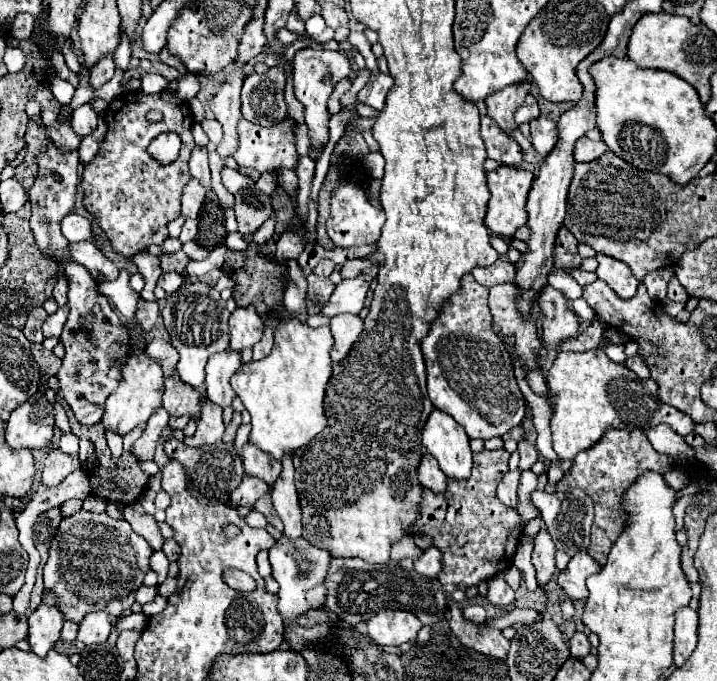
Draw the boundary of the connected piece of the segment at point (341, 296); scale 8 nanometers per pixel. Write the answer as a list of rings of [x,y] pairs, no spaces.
[[[376,268],[372,270],[364,270],[360,276],[352,278],[352,280],[342,280],[334,294],[330,296],[330,300],[326,302],[326,306],[322,308],[322,316],[336,316],[342,312],[352,312],[352,314],[360,314],[360,310],[364,308],[364,298],[366,292],[370,288],[372,278],[376,276]]]

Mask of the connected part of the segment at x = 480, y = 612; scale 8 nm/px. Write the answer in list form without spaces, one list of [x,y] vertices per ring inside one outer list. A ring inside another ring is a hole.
[[[468,604],[468,606],[462,608],[462,612],[464,612],[466,620],[470,620],[470,622],[476,622],[476,624],[486,622],[486,610],[478,604]]]

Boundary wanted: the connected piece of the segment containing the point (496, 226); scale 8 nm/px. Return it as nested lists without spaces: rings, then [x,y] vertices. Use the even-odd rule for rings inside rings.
[[[500,166],[498,170],[488,172],[488,188],[490,188],[490,202],[488,202],[488,212],[484,224],[488,226],[490,232],[502,236],[502,238],[512,238],[520,226],[526,224],[528,212],[526,212],[526,200],[528,192],[532,188],[534,174],[522,168],[514,166]]]

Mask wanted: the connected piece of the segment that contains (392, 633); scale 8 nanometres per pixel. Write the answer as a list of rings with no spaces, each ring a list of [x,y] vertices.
[[[382,610],[368,622],[368,636],[380,646],[402,646],[404,642],[414,642],[422,622],[404,610]]]

